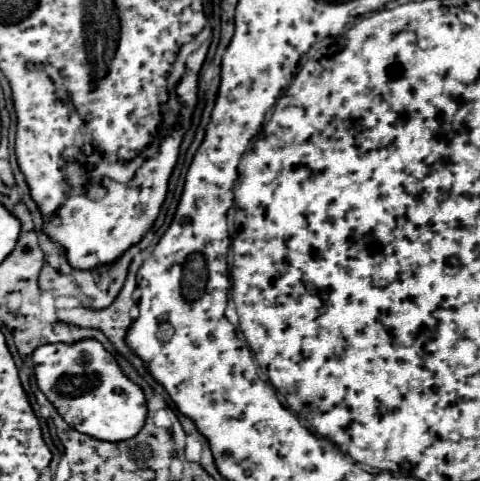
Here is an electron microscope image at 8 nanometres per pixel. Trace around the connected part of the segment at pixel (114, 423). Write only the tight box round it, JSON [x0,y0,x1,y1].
[33,339,147,443]

